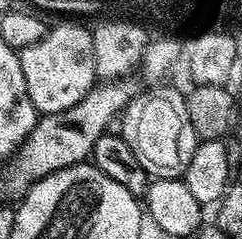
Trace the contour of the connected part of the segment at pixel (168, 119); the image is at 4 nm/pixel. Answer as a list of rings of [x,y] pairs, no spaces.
[[[152,86],[147,90],[137,91],[122,113],[119,131],[126,146],[130,146],[134,158],[138,158],[138,166],[142,166],[149,177],[178,180],[183,177],[186,166],[190,166],[190,158],[194,158],[198,137],[194,126],[190,126],[185,93],[180,93],[176,88],[160,87],[164,86]]]

